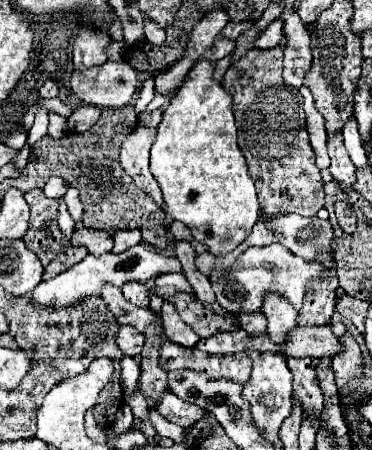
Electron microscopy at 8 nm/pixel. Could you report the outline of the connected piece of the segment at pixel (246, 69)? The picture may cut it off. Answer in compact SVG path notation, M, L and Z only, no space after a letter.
M284 41L274 47L274 49L252 49L248 51L238 63L230 65L222 79L222 87L232 95L232 111L236 117L236 127L238 127L238 145L246 157L248 163L248 173L252 181L256 183L258 199L260 199L260 209L266 215L286 215L286 213L298 213L304 217L314 217L318 209L324 207L324 191L322 191L322 177L320 169L314 163L314 151L308 141L308 131L306 131L306 117L302 109L302 95L298 89L292 89L284 85L282 81L282 51L284 51Z

